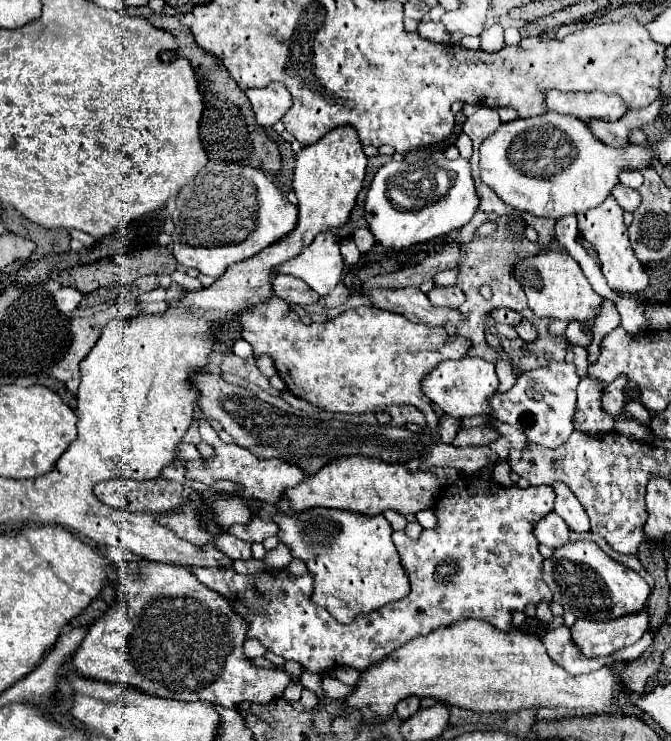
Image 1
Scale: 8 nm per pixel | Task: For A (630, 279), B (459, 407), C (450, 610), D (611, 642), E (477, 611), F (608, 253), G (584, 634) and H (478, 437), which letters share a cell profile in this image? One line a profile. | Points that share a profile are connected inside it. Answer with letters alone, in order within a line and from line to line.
A F
B
C E
D G
H

